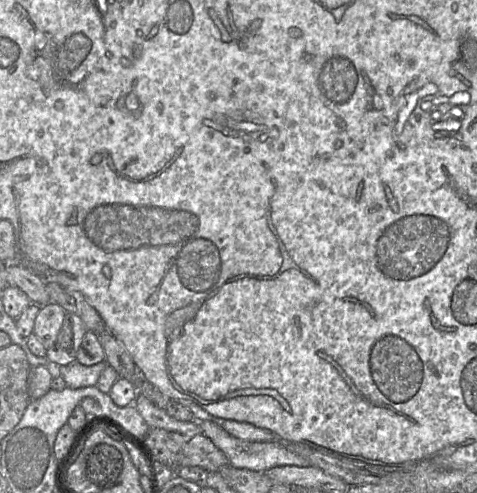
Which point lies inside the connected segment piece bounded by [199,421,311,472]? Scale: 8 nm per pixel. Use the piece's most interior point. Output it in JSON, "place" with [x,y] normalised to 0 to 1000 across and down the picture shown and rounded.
{"place":[543,925]}

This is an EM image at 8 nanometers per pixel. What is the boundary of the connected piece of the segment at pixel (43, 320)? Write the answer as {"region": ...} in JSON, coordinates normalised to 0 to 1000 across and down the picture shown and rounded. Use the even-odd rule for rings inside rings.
{"region":[[[113,613],[84,623],[71,653],[69,675],[96,708],[119,696],[136,637],[138,631]]]}

